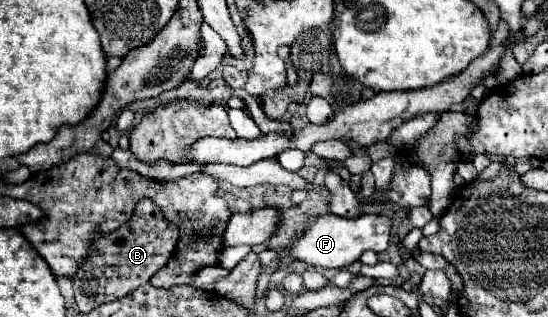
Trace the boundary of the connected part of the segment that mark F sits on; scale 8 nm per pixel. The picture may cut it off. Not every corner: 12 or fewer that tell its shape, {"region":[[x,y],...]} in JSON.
{"region":[[313,217],[289,249],[311,267],[343,269],[383,253],[391,219]]}

